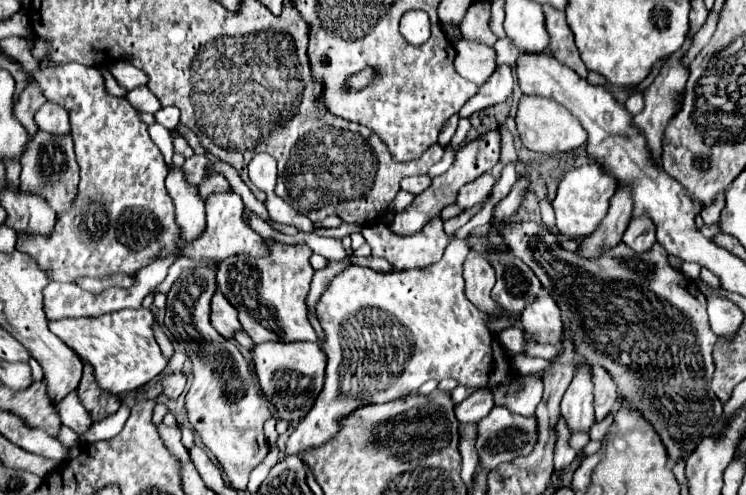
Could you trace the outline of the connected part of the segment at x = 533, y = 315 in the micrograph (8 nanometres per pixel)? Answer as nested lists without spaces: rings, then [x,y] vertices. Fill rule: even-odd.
[[[539,294],[535,302],[531,302],[521,314],[523,328],[535,336],[543,344],[559,344],[559,332],[563,332],[563,320],[559,314],[557,302],[547,294]]]

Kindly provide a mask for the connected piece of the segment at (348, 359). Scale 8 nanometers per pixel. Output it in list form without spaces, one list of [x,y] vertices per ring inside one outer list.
[[[452,240],[440,261],[428,266],[423,272],[401,270],[401,272],[375,272],[351,264],[339,272],[327,286],[316,305],[316,316],[325,332],[323,352],[327,354],[327,378],[325,388],[315,402],[315,408],[297,424],[287,440],[283,456],[303,454],[309,448],[317,448],[329,442],[339,430],[339,420],[355,412],[365,404],[383,404],[407,394],[415,394],[427,380],[441,382],[443,378],[455,378],[459,384],[469,388],[493,388],[517,380],[509,368],[509,356],[501,350],[501,374],[495,366],[499,344],[491,330],[485,326],[487,314],[481,314],[465,298],[463,260],[469,254],[465,240]]]

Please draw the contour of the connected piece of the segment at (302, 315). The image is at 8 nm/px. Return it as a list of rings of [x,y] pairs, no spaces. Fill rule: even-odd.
[[[273,240],[269,254],[265,258],[251,258],[251,256],[235,254],[235,256],[229,256],[229,258],[217,262],[219,290],[237,308],[243,330],[255,340],[255,344],[261,344],[261,342],[299,342],[299,340],[315,342],[317,340],[317,334],[307,320],[307,306],[305,306],[305,298],[307,298],[311,276],[313,276],[313,268],[309,266],[311,254],[313,252],[305,242],[303,244],[283,244],[283,242]]]

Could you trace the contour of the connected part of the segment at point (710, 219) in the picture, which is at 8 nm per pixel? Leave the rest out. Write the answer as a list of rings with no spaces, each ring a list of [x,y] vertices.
[[[719,196],[719,200],[717,200],[715,206],[711,206],[711,208],[703,208],[703,210],[701,210],[701,218],[703,218],[705,224],[717,224],[717,220],[719,220],[719,212],[723,210],[723,208],[721,208],[721,206],[723,206],[723,198],[725,198],[725,196]]]

